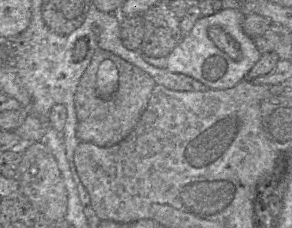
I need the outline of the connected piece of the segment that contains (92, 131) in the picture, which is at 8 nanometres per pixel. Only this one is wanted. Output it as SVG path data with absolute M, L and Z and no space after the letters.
M100 51L81 77L74 96L79 141L112 146L123 140L137 125L155 85L142 69L108 51Z

